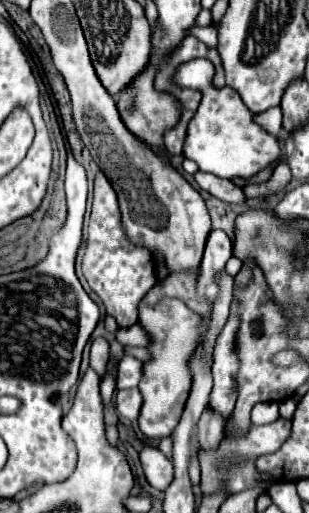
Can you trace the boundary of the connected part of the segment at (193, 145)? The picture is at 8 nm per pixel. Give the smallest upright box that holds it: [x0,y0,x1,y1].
[184,87,280,179]

